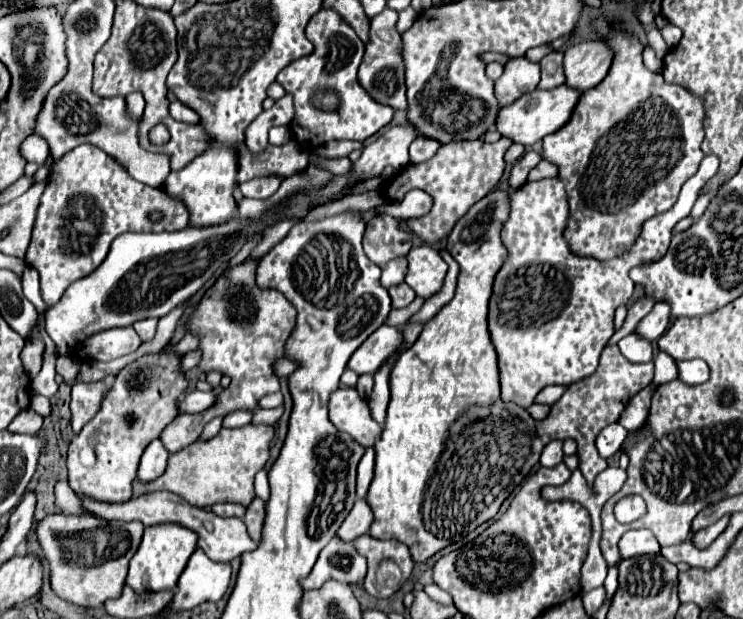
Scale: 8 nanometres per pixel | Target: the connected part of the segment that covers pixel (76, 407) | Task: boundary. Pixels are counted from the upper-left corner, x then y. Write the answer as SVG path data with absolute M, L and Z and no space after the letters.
M103 381L99 383L79 383L71 387L71 429L79 433L81 427L97 413L97 403L101 403L101 395L105 395Z

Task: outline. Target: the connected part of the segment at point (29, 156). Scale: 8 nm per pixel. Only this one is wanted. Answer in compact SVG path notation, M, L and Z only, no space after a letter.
M31 135L21 145L21 153L25 155L27 161L35 161L35 163L43 165L49 159L49 145L45 143L45 139L41 135Z

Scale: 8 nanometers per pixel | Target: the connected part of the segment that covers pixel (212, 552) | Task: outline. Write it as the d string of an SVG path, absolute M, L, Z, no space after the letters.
M169 491L145 493L145 495L133 497L133 499L123 501L123 503L103 503L103 501L95 501L91 497L85 497L85 495L79 495L79 499L81 499L83 511L87 511L99 519L105 519L105 521L115 521L115 519L117 521L135 521L137 519L145 527L157 525L157 523L179 523L179 525L183 525L183 527L187 527L199 535L199 547L213 561L229 563L235 557L241 557L243 553L257 549L257 543L247 535L245 523L241 519L237 519L237 517L225 519L225 517L219 517L211 511L193 507L183 497L177 497L175 493L169 493Z

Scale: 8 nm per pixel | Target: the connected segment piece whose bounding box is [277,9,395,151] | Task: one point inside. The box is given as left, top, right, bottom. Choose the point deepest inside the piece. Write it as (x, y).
(338, 51)

